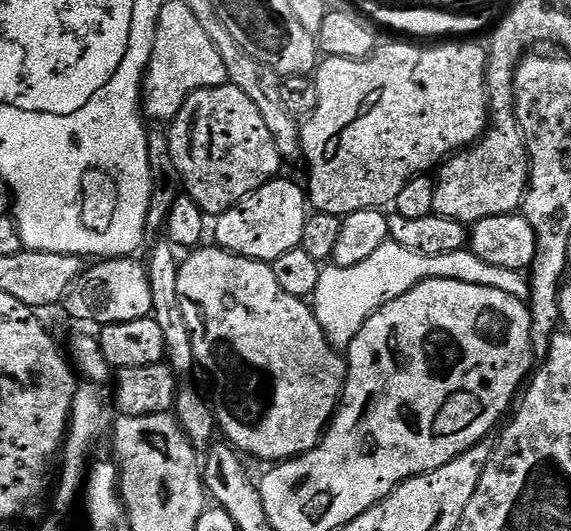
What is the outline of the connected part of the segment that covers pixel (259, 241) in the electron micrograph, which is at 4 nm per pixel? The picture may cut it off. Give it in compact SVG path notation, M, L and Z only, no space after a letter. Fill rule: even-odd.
M277 178L230 206L221 216L215 217L216 240L219 247L251 260L271 262L282 258L286 250L300 247L302 226L310 214L310 201L305 189L292 180Z

